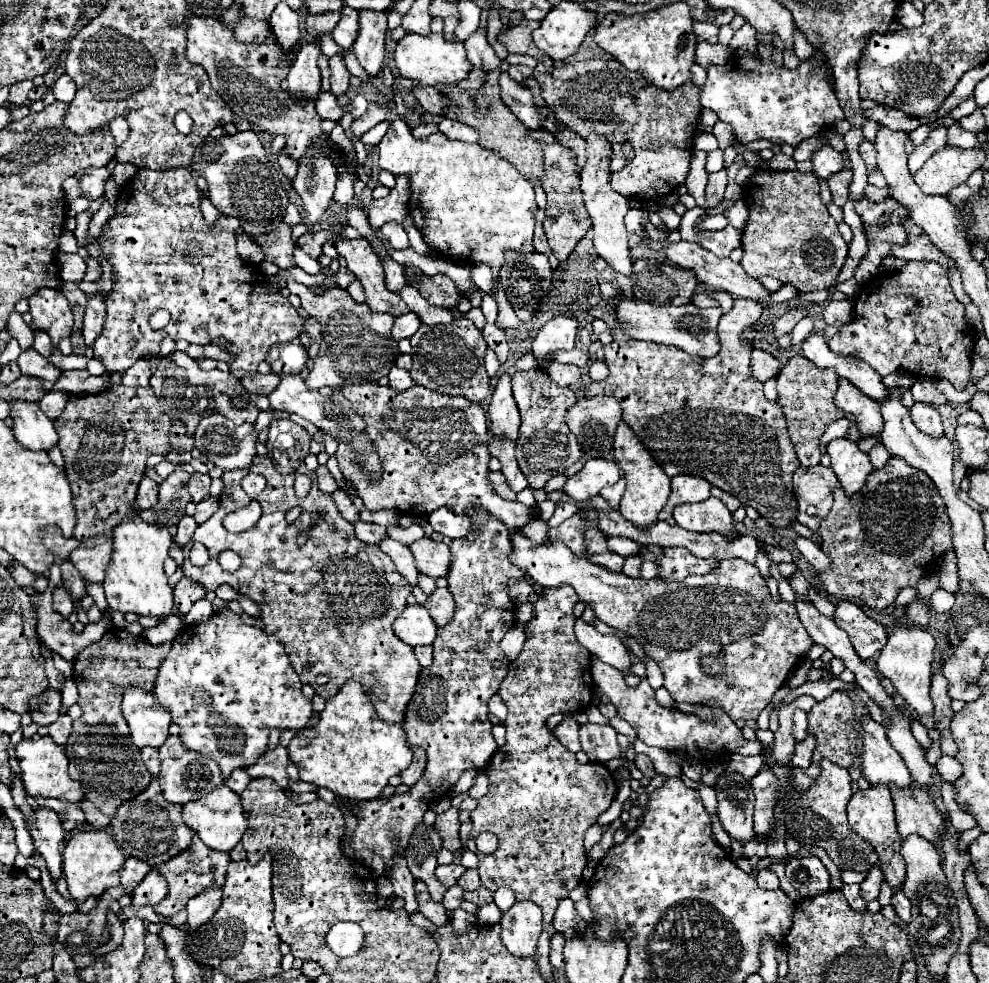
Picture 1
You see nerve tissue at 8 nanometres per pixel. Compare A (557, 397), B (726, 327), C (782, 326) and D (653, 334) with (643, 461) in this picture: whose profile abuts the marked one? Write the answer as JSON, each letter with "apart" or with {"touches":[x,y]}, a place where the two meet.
{"A":"apart","B":{"touches":[646,449]},"C":"apart","D":"apart"}

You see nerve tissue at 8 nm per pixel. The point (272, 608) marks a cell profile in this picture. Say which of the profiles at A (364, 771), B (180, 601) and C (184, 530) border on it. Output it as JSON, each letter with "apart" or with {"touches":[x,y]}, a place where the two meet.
{"A":{"touches":[369,700]},"B":{"touches":[196,581]},"C":{"touches":[191,537]}}

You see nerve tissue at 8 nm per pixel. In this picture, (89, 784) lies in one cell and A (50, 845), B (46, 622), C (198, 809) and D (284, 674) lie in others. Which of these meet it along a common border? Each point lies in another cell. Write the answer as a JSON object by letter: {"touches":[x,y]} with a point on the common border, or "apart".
{"A":"apart","B":{"touches":[90,644]},"C":"apart","D":{"touches":[157,672]}}

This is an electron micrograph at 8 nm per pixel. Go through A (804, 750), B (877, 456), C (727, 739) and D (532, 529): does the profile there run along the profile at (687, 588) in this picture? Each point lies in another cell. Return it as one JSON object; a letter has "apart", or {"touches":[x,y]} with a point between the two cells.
{"A":"apart","B":"apart","C":{"touches":[724,712]},"D":{"touches":[530,539]}}

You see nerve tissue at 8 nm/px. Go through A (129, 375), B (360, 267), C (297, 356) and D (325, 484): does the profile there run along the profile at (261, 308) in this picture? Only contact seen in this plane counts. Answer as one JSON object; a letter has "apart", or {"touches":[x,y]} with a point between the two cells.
{"A":{"touches":[132,364]},"B":"apart","C":{"touches":[274,345]},"D":"apart"}

